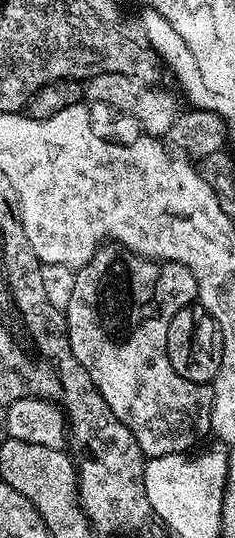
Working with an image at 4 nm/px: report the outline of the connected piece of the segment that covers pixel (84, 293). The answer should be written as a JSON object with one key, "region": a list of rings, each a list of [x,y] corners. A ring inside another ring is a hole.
{"region":[[[115,244],[101,246],[85,266],[76,270],[74,292],[66,311],[70,348],[78,364],[86,368],[90,380],[94,380],[110,412],[132,430],[140,451],[148,458],[191,451],[200,434],[207,435],[212,425],[211,389],[205,383],[178,376],[166,352],[170,320],[174,320],[182,308],[193,305],[197,298],[194,272],[190,272],[190,268],[177,262],[159,263],[154,258],[143,258],[141,254]]]}

